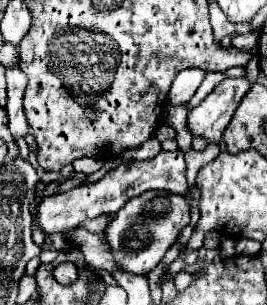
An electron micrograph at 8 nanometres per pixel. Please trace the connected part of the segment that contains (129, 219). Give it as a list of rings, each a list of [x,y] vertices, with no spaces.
[[[149,191],[135,199],[129,199],[111,221],[105,237],[115,255],[115,263],[129,273],[145,275],[165,255],[165,251],[175,243],[179,231],[189,223],[189,203],[183,195],[165,193],[165,191]]]

